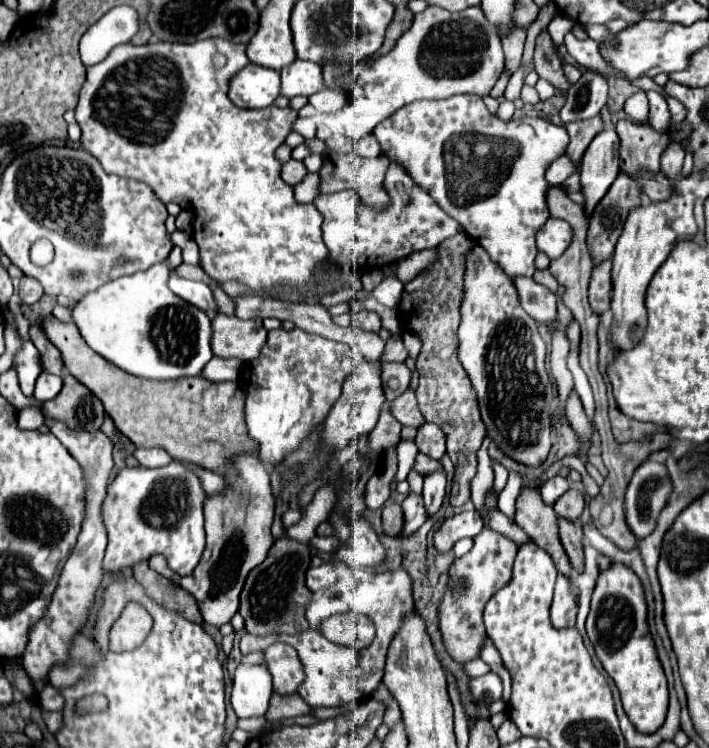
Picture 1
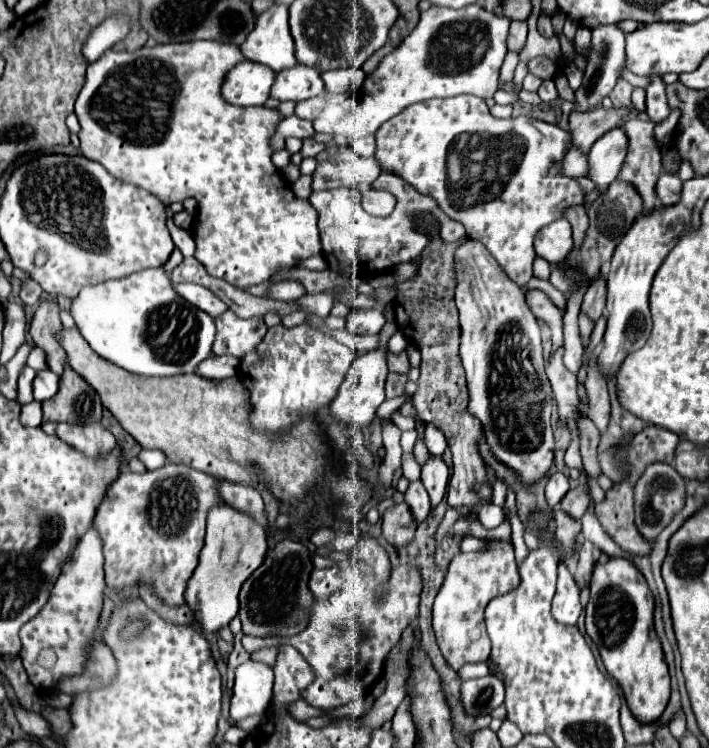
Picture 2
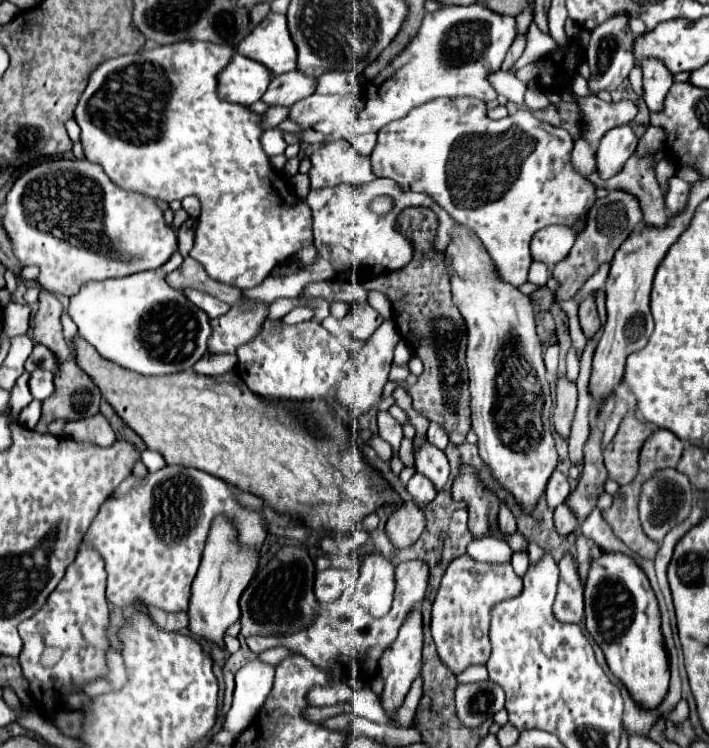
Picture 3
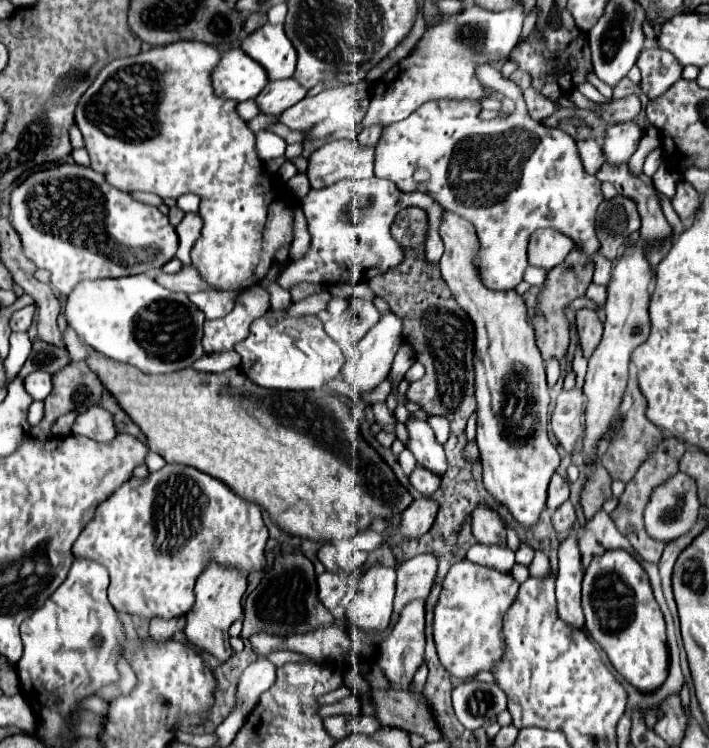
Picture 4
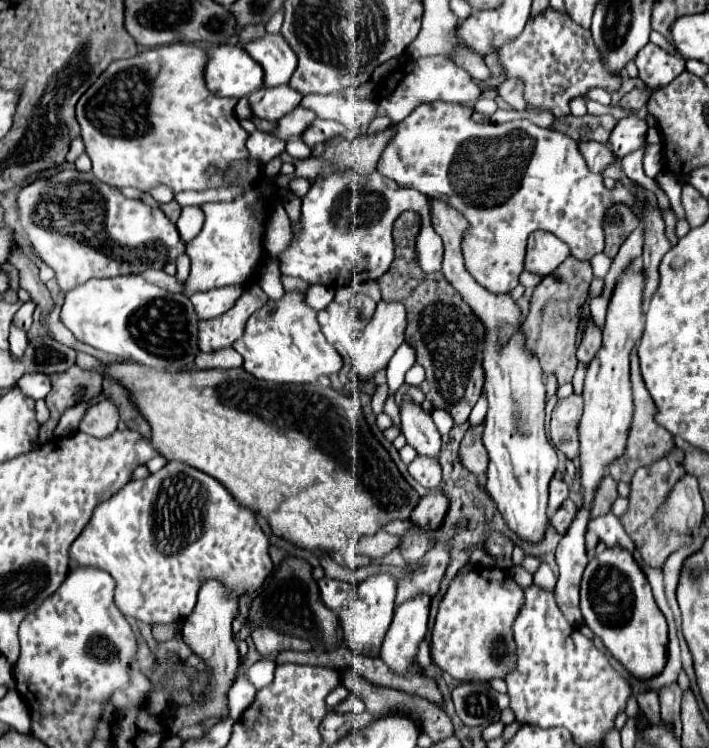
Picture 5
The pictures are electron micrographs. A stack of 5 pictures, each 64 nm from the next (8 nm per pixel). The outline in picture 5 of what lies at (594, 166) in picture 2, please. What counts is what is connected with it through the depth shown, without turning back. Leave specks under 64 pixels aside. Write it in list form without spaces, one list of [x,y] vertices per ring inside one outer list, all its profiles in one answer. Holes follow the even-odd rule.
[[[626,116],[618,120],[616,128],[612,130],[608,146],[612,154],[618,160],[622,160],[626,154],[638,150],[646,142],[646,132],[648,132],[648,124],[644,120],[640,120],[638,116]]]

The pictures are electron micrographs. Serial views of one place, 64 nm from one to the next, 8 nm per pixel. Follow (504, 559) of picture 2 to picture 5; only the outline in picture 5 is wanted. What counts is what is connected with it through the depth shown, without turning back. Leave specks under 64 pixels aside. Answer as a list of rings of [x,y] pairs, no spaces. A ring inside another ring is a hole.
[[[472,568],[456,572],[438,606],[438,616],[432,632],[434,662],[460,682],[472,682],[472,680],[486,682],[488,678],[504,678],[506,672],[512,670],[512,664],[516,664],[516,652],[514,652],[516,646],[512,640],[510,626],[516,612],[520,610],[520,604],[522,604],[522,588],[512,580],[508,572],[502,572],[498,568]]]

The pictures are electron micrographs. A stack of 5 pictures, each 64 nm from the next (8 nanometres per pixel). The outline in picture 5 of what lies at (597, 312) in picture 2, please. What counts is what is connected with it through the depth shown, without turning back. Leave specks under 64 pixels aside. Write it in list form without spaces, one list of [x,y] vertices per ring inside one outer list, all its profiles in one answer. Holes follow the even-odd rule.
[[[586,316],[582,320],[582,342],[578,346],[578,360],[588,364],[592,360],[592,356],[600,350],[602,346],[602,330],[596,326],[596,322],[592,320],[592,316]]]

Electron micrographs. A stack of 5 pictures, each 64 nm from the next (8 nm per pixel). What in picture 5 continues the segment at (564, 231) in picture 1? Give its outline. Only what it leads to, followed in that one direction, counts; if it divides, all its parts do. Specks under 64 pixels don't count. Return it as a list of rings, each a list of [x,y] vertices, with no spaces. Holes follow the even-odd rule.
[[[536,230],[528,238],[528,252],[526,252],[524,268],[540,276],[546,276],[554,272],[556,266],[562,264],[568,254],[570,254],[570,248],[566,242],[562,242],[552,232]]]

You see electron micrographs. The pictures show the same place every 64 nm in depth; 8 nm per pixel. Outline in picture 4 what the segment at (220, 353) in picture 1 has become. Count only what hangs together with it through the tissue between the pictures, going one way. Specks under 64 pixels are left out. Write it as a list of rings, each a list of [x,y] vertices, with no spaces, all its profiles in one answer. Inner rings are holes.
[[[252,286],[236,298],[236,306],[230,314],[218,320],[206,320],[204,324],[204,350],[226,352],[234,344],[242,342],[250,334],[250,324],[268,312],[268,294],[260,286]]]

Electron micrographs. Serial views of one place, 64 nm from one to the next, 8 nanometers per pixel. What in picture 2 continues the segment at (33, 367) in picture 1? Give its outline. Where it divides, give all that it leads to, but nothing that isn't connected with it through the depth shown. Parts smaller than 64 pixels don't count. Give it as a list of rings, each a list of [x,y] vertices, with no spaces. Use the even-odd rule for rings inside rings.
[[[24,366],[18,378],[18,396],[20,396],[20,404],[28,404],[32,402],[32,380],[34,380],[36,372],[30,366]]]

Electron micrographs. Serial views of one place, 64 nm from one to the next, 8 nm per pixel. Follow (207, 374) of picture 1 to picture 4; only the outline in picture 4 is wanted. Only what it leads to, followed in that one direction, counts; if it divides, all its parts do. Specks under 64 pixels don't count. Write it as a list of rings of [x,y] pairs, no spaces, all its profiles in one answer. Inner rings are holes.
[[[220,352],[220,354],[204,354],[200,360],[194,362],[194,370],[198,372],[226,372],[240,364],[240,356],[236,352]]]

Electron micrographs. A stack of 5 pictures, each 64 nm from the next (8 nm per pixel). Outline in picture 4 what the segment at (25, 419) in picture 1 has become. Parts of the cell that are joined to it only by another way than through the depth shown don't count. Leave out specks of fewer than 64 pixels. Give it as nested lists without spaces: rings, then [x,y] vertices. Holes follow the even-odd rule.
[[[32,402],[28,408],[28,424],[36,426],[44,416],[44,404],[42,402]]]

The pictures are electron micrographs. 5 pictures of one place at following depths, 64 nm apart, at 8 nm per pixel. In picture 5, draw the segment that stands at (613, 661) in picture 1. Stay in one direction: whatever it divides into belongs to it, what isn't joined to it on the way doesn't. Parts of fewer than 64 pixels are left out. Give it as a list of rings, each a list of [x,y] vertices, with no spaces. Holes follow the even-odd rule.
[[[606,548],[602,554],[592,558],[584,570],[582,586],[580,586],[580,608],[586,626],[598,636],[606,650],[626,668],[626,672],[638,680],[656,678],[666,666],[666,644],[668,644],[668,628],[666,618],[654,602],[650,584],[634,556],[624,548]]]

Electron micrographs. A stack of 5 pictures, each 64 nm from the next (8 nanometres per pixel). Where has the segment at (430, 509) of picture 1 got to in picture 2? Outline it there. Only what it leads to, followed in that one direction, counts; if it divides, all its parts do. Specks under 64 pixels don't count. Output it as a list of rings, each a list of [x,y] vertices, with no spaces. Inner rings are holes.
[[[430,456],[430,460],[422,466],[422,484],[426,486],[432,508],[436,508],[442,502],[448,484],[448,466],[442,458]]]

